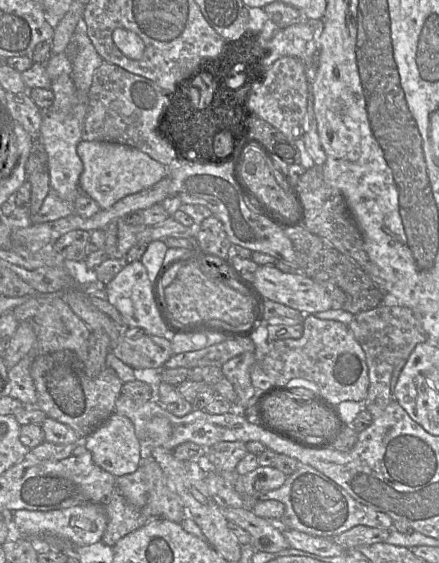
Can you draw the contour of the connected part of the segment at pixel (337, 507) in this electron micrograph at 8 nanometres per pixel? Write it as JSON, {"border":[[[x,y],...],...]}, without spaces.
{"border":[[[300,465],[278,489],[264,492],[258,500],[277,500],[285,509],[278,525],[317,537],[335,537],[355,526],[392,529],[393,520],[354,500],[333,480],[309,465]]]}

